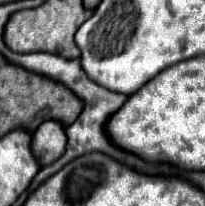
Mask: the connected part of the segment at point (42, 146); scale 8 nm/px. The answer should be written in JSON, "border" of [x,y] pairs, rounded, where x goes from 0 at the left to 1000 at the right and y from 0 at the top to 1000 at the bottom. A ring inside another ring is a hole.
{"border":[[[224,587],[205,597],[176,646],[166,646],[166,684],[156,684],[156,723],[166,752],[185,772],[185,791],[205,811],[224,811],[234,791],[273,782],[312,723],[322,723],[322,617],[283,587]]]}

